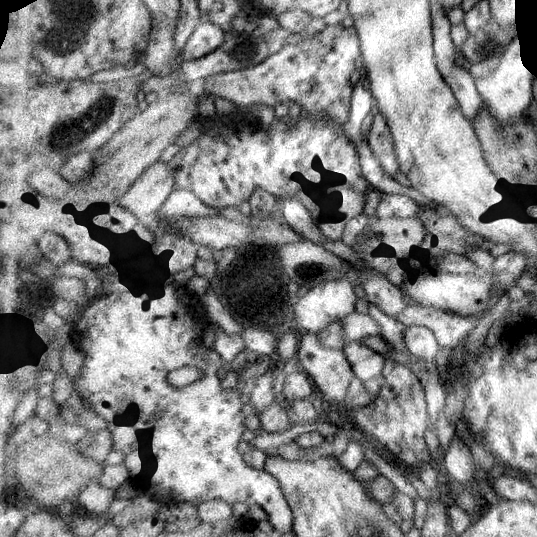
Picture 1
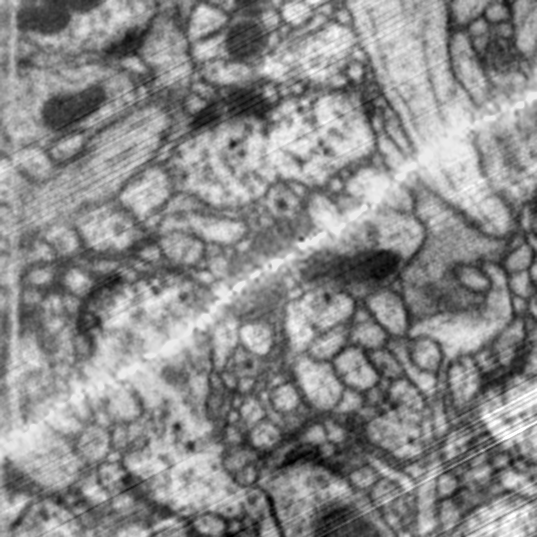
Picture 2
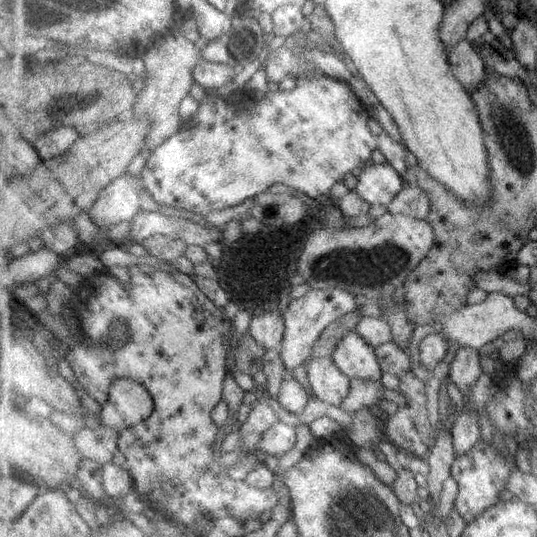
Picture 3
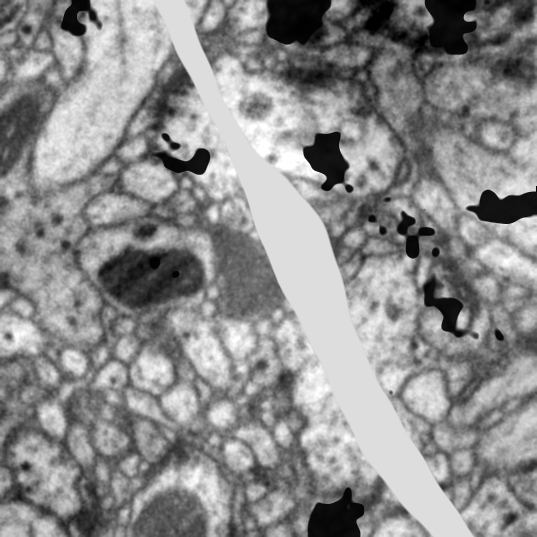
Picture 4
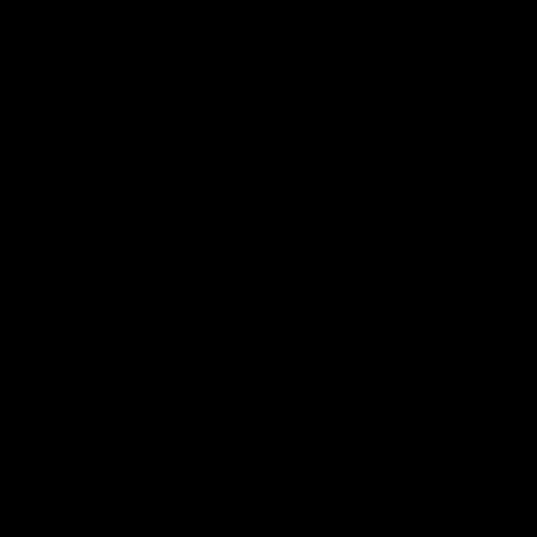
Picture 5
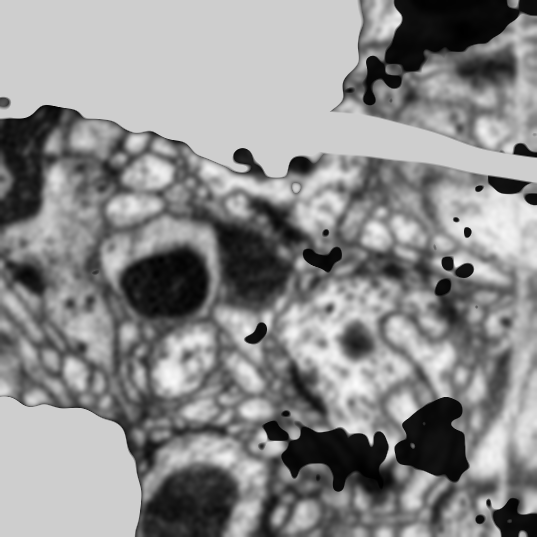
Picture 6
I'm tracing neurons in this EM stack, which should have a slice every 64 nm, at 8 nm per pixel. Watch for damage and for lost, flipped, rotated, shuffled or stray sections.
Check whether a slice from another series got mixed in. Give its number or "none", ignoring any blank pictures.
none

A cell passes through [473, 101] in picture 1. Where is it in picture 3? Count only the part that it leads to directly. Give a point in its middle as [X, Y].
[466, 66]

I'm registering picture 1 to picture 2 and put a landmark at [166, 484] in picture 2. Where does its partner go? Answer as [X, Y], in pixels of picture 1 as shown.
[174, 474]

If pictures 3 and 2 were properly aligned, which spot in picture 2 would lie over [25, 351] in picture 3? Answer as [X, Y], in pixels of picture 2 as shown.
[33, 361]

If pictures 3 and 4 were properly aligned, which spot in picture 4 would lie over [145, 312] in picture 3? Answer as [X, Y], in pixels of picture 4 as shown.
[409, 305]

